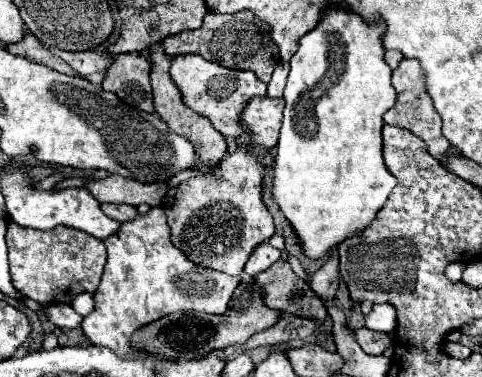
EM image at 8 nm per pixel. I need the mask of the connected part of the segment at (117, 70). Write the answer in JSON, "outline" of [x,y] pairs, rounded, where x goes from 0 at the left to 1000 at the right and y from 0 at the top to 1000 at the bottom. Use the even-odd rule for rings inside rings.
{"outline":[[[241,146],[212,220],[216,241],[241,247],[261,279],[320,300],[311,231],[311,162],[295,146]]]}

